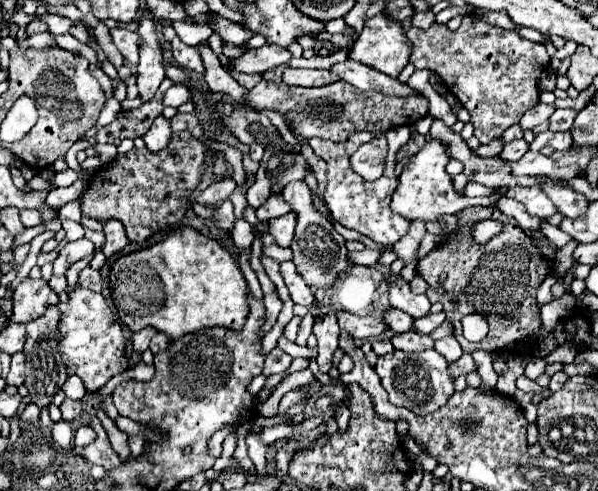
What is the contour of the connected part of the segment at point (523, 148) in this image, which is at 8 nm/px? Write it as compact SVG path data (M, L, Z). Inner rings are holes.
M513 139L511 143L507 143L505 147L503 147L503 151L501 151L501 159L505 159L505 161L517 161L517 159L521 159L525 153L529 151L529 143L525 141L525 139Z

